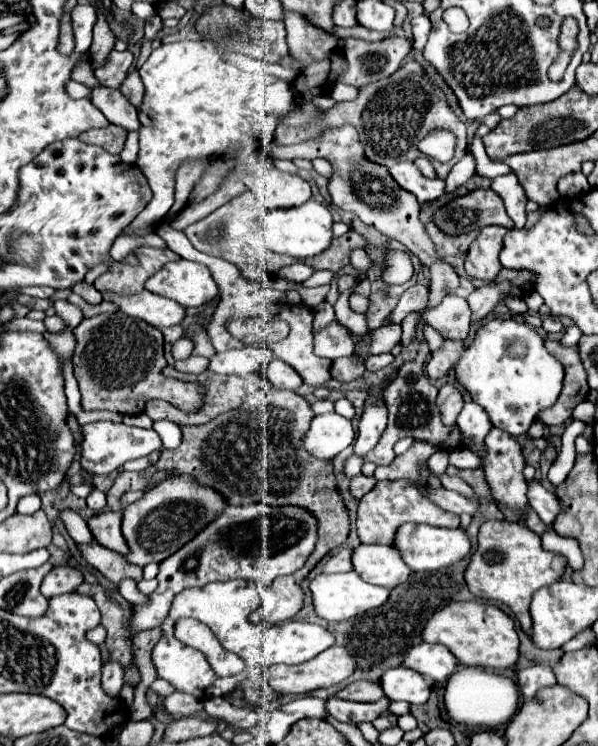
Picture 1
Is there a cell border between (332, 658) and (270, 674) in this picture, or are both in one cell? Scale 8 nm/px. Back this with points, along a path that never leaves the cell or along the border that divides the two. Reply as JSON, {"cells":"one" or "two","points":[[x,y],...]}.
{"cells":"one","points":[[271,674]]}

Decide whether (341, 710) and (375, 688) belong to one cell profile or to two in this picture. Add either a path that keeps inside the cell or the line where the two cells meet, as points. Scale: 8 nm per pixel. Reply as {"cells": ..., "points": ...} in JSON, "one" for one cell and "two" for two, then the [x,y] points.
{"cells":"two","points":[[335,696],[337,699],[354,702],[375,702],[379,701],[379,699],[382,699],[384,696]]}

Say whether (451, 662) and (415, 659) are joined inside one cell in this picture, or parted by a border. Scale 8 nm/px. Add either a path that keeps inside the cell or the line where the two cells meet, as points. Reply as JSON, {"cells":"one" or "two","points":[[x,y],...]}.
{"cells":"one","points":[[417,655]]}

